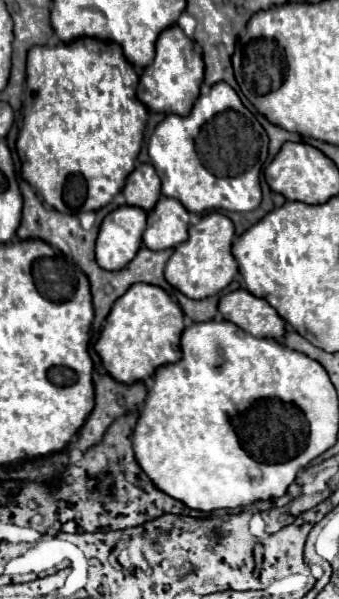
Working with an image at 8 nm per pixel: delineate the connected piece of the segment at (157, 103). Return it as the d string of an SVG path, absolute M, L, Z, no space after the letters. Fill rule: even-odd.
M173 24L163 30L157 38L157 54L151 66L147 66L141 74L139 86L143 96L139 100L155 110L165 114L187 114L199 96L199 86L203 82L203 58L195 50L195 42L185 36L185 32Z

